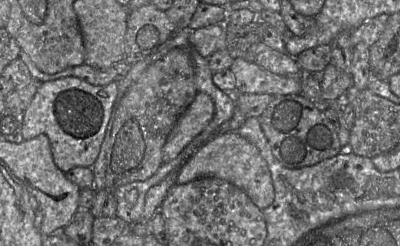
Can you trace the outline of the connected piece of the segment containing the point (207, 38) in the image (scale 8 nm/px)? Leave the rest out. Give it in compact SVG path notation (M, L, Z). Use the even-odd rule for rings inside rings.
M224 24L211 25L192 31L189 42L201 56L207 59L219 50L230 51L233 58L246 58L246 51L230 49L227 43Z

